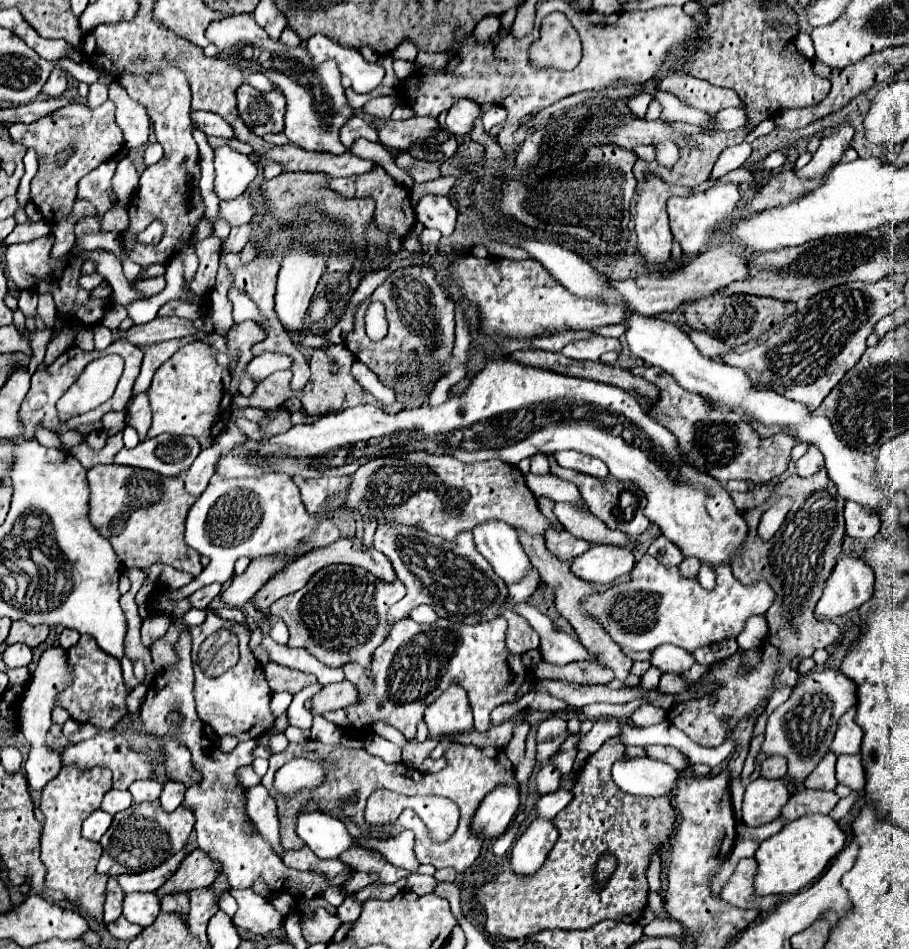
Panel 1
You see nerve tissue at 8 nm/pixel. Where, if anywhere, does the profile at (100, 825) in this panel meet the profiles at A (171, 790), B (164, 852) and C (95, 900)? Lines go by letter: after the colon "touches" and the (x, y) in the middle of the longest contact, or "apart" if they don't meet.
A: apart
B: touches (107, 828)
C: touches (81, 827)

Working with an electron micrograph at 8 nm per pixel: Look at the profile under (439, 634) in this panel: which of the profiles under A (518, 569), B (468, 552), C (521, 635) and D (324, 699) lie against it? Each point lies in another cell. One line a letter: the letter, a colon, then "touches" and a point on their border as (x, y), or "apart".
A: apart
B: touches (468, 623)
C: touches (506, 632)
D: touches (352, 703)

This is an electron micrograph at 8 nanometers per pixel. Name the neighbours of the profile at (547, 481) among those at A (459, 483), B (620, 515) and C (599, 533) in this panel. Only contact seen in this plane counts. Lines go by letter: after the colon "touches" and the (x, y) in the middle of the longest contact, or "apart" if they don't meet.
A: touches (529, 488)
B: touches (572, 482)
C: touches (570, 502)

